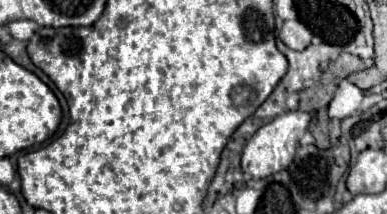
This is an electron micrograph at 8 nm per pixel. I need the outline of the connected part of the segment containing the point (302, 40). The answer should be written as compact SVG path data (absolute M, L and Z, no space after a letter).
M287 20L281 28L279 38L283 40L283 44L291 50L305 50L311 44L311 30L301 24L299 20Z

